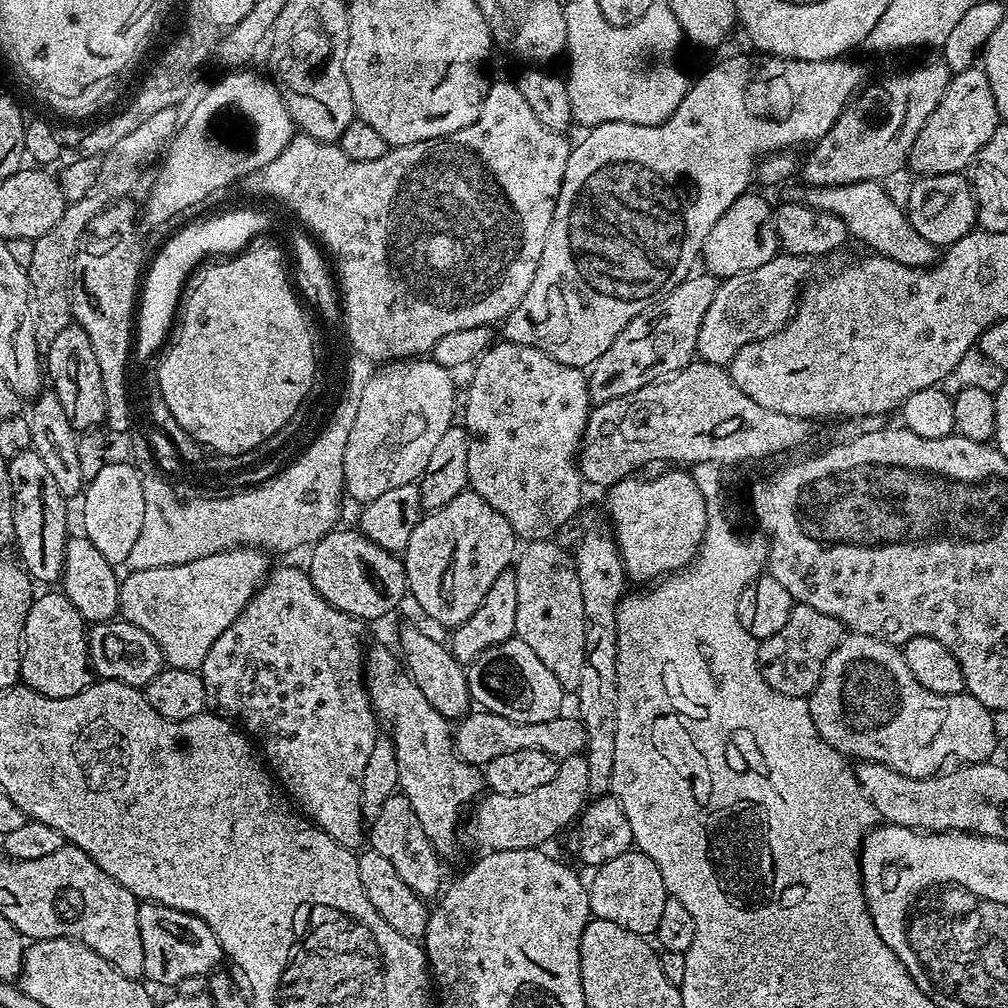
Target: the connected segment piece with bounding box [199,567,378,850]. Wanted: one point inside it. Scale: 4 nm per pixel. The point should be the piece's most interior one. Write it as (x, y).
(289, 671)

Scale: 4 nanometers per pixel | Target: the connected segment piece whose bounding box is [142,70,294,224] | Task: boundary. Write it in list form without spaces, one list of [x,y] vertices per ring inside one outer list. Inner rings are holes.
[[[232,70],[227,74],[229,76],[224,76],[221,78],[217,84],[212,84],[204,93],[200,96],[200,101],[193,106],[188,112],[188,117],[183,117],[182,123],[179,125],[178,131],[175,136],[172,137],[170,143],[167,145],[166,153],[168,152],[168,157],[164,160],[164,165],[160,168],[160,173],[156,176],[156,181],[152,184],[152,189],[148,192],[148,197],[144,200],[144,208],[142,204],[142,220],[148,224],[164,224],[167,220],[172,220],[175,218],[179,212],[184,212],[187,208],[192,208],[195,204],[200,204],[203,202],[207,196],[212,196],[215,192],[220,192],[223,188],[228,188],[231,184],[236,184],[243,181],[245,178],[252,175],[252,173],[257,172],[262,166],[266,166],[274,160],[282,152],[286,150],[286,146],[291,142],[294,135],[294,125],[290,114],[286,110],[286,106],[282,102],[279,90],[276,89],[276,85],[272,83],[271,79],[267,75],[261,74],[259,76],[256,72],[244,72],[248,70]]]

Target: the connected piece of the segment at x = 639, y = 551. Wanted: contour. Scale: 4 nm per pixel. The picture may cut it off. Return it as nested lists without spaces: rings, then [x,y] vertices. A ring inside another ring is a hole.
[[[668,470],[672,472],[664,472],[661,476],[656,476],[653,480],[636,480],[640,478],[629,478],[627,480],[619,480],[617,484],[611,485],[607,489],[608,492],[608,512],[606,511],[607,519],[610,521],[610,527],[616,538],[616,545],[620,548],[620,557],[624,560],[624,571],[629,577],[632,576],[636,580],[648,580],[647,582],[655,581],[657,578],[663,577],[665,574],[678,572],[685,568],[691,560],[696,557],[696,551],[700,549],[700,543],[704,537],[704,531],[708,525],[708,506],[709,501],[706,499],[706,492],[703,487],[699,488],[696,485],[696,480],[691,476],[691,471],[688,470]]]

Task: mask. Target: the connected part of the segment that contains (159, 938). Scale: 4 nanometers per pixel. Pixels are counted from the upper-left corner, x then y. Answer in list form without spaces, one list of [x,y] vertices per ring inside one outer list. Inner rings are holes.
[[[140,904],[138,910],[138,930],[142,934],[142,954],[146,958],[144,975],[156,984],[180,984],[183,980],[192,980],[195,976],[207,977],[213,970],[221,967],[220,960],[225,959],[225,954],[220,949],[218,938],[202,918],[198,918],[193,912],[174,910],[170,906],[161,904]]]

